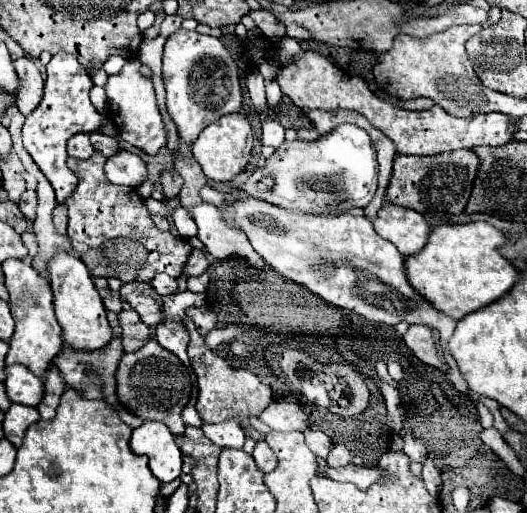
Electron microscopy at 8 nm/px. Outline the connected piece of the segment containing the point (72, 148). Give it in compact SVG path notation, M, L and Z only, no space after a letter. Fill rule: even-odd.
M75 134L69 142L67 142L67 152L69 156L75 156L75 158L89 158L93 154L93 144L89 140L89 134Z

